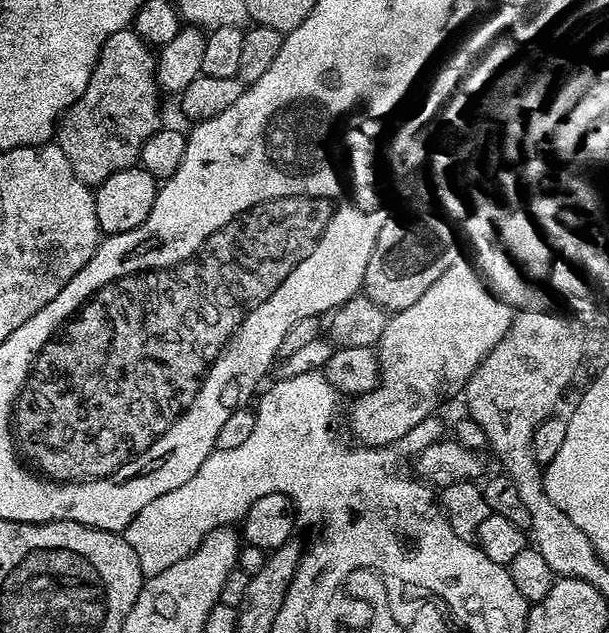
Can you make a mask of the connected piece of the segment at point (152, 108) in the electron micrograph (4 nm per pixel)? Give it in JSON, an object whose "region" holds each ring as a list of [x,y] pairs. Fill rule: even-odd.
{"region":[[[131,28],[114,31],[104,41],[86,91],[64,112],[54,134],[55,144],[60,146],[76,178],[85,185],[101,185],[110,175],[133,168],[146,139],[161,128],[162,90],[156,84],[155,71],[153,50]]]}

